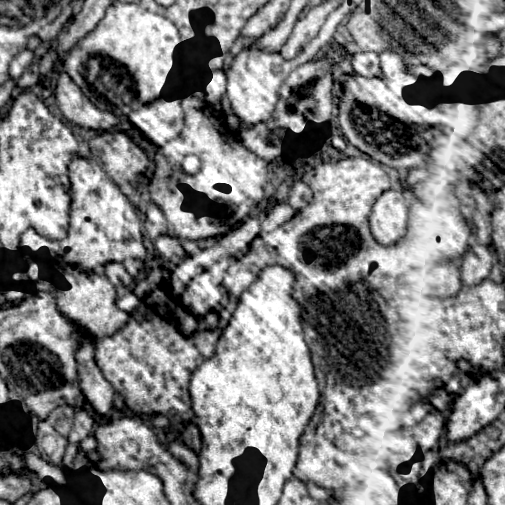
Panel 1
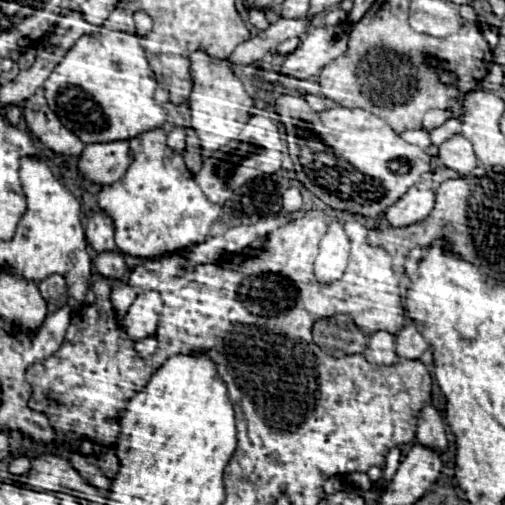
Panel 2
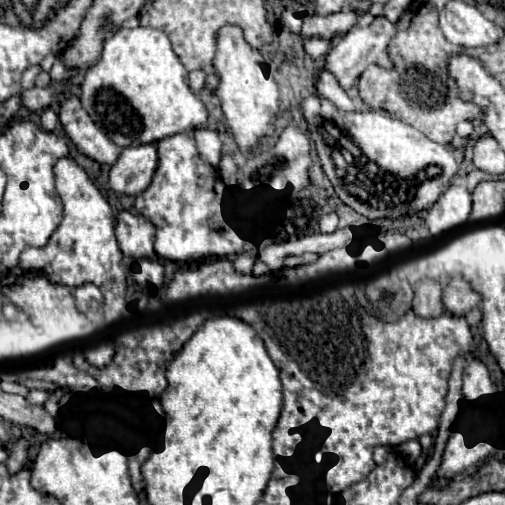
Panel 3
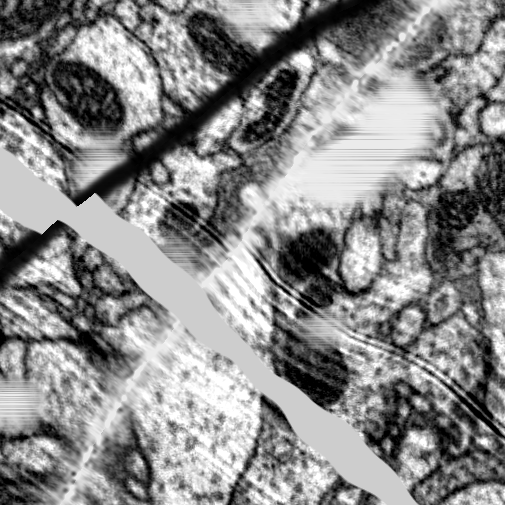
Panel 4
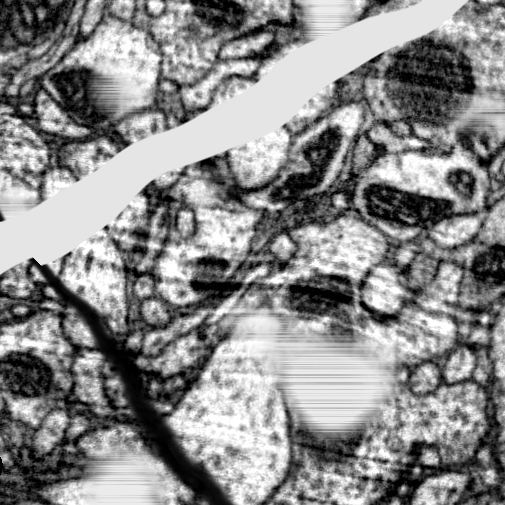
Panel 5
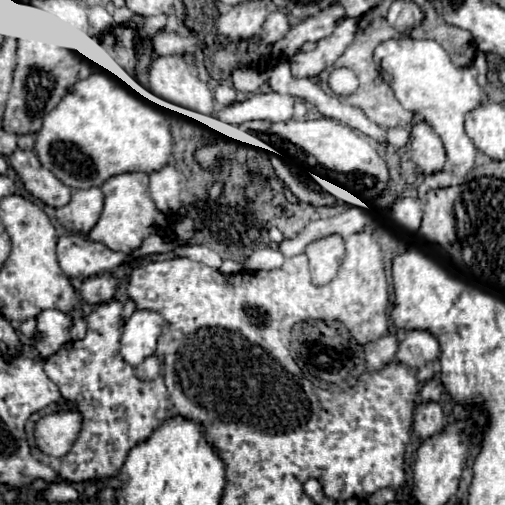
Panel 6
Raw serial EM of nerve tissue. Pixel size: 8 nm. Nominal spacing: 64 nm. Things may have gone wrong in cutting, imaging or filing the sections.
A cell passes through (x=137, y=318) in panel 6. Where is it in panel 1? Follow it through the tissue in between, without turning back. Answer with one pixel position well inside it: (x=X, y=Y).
(x=204, y=295)

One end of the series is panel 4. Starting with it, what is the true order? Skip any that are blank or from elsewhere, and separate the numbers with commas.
4, 5, 1, 2, 3, 6

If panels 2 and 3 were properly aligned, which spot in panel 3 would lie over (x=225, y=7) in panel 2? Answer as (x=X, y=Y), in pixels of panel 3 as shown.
(x=256, y=0)

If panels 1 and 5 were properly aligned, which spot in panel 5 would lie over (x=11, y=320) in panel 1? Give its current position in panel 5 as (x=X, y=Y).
(x=12, y=333)

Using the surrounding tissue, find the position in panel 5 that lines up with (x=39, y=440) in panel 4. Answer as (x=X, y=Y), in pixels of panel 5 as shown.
(x=109, y=425)

